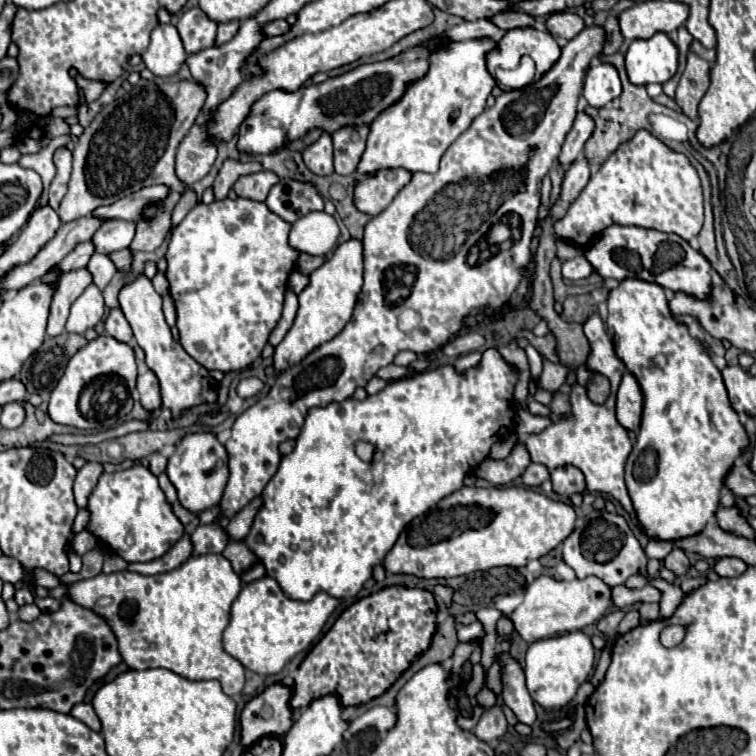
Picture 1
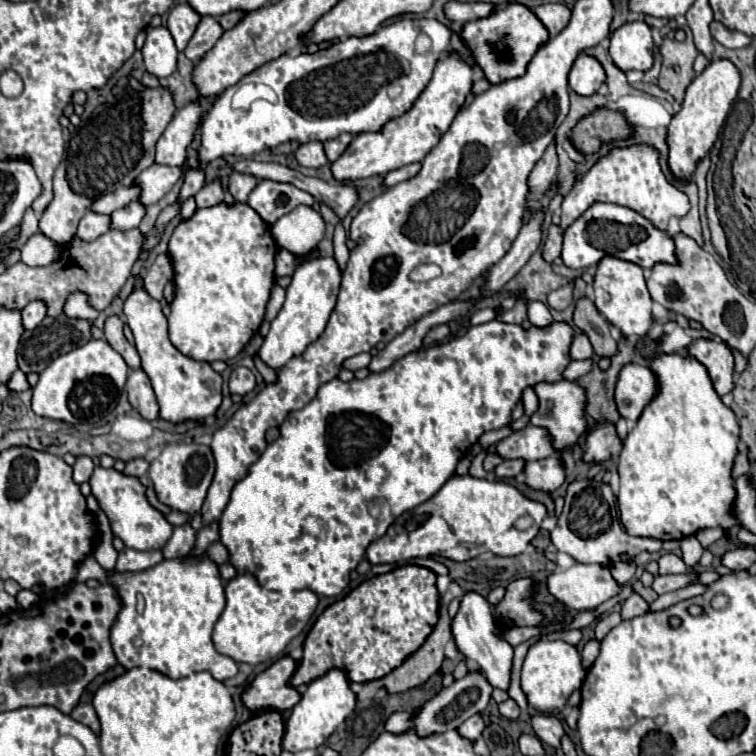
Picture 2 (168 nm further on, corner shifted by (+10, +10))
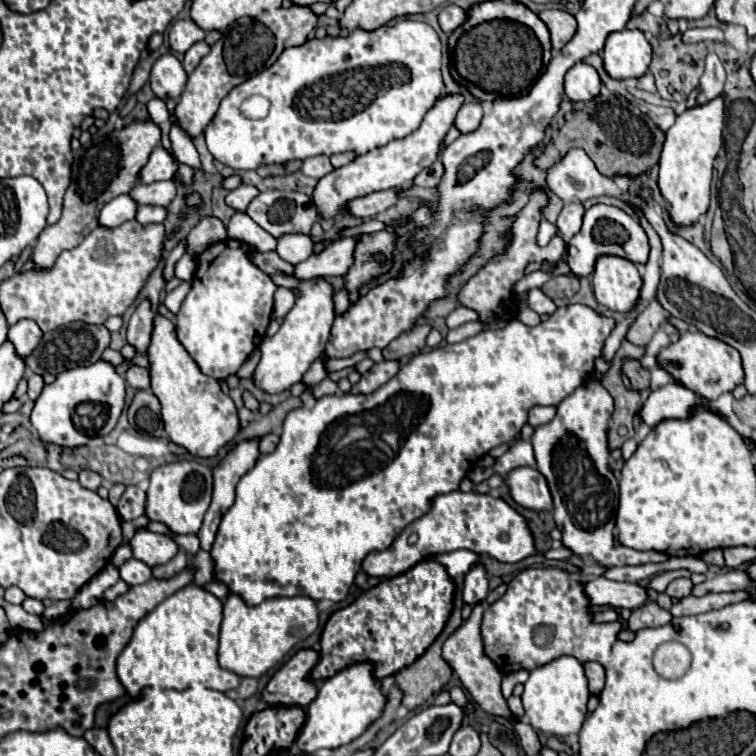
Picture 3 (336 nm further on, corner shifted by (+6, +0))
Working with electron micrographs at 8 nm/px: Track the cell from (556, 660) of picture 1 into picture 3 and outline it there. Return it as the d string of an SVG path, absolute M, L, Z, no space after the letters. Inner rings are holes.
M561 656L541 668L535 668L529 674L529 680L525 682L525 692L521 698L523 698L525 716L535 730L565 738L581 730L583 720L587 716L589 696L591 692L587 688L583 664L577 662L573 656Z

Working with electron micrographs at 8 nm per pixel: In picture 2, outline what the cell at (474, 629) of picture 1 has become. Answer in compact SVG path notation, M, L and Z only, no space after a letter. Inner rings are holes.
M469 592L469 594L463 596L461 608L459 608L457 616L451 620L451 632L453 632L453 638L457 642L459 652L465 658L469 658L471 664L479 666L479 670L487 676L489 684L493 688L509 690L509 686L511 686L511 668L513 668L513 646L503 638L501 630L495 624L493 608L483 596L475 594L475 592Z

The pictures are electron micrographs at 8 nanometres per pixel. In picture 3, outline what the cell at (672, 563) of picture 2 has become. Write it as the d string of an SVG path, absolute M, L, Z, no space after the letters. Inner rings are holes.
M677 578L677 580L673 580L673 582L667 586L665 592L667 592L671 598L681 600L681 598L685 598L685 596L691 594L691 588L693 588L693 582L691 582L689 578Z

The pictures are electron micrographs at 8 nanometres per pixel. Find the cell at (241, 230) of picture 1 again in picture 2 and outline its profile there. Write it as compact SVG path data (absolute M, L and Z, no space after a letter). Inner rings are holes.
M221 202L217 206L197 208L189 220L181 220L167 244L175 282L175 296L169 304L171 314L167 318L173 346L185 356L201 362L235 358L263 322L269 292L275 284L273 258L277 250L279 246L269 234L269 224L245 202Z

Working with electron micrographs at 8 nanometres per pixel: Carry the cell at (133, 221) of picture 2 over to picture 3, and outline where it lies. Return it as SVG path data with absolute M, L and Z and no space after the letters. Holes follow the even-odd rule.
M139 206L137 210L137 222L141 224L153 224L153 222L163 222L167 218L167 208L157 208L157 206Z

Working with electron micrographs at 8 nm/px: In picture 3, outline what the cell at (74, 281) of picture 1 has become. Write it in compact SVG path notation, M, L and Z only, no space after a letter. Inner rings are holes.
M19 320L9 328L7 340L15 346L17 356L25 360L25 356L29 356L29 352L33 352L33 348L37 348L37 344L41 342L41 336L43 332L33 320Z

